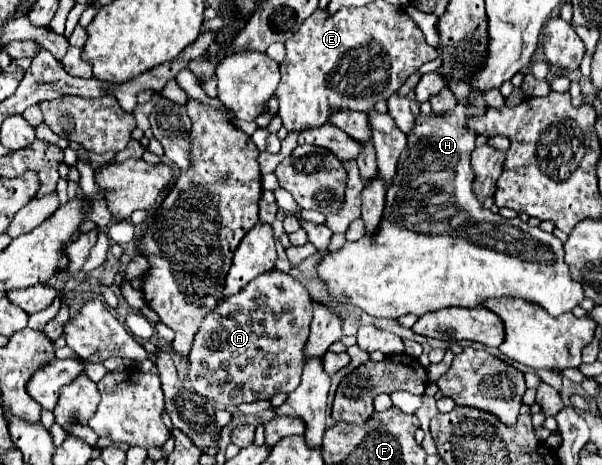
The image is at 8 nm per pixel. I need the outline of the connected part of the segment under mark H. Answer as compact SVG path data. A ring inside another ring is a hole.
M461 100L461 102L457 104L457 108L455 108L451 114L445 114L445 116L431 114L431 116L425 116L425 118L423 118L423 116L417 118L417 122L415 122L415 130L413 130L411 134L407 134L407 142L409 142L409 144L405 146L405 150L403 150L403 154L401 154L401 158L399 158L399 170L397 170L395 182L393 182L393 186L387 190L387 204L385 204L385 212L383 212L383 226L379 226L379 234L375 234L375 238L367 238L367 236L363 236L363 238L357 240L357 242L347 242L339 252L331 252L331 254L327 254L325 260L319 264L319 278L327 282L331 296L333 296L339 304L347 304L347 302L349 302L351 306L357 306L357 308L365 310L367 314L371 314L371 316L375 316L375 318L399 318L399 316L403 316L403 314L417 314L417 316L423 316L423 314L427 314L427 312L435 312L435 310L441 310L441 308L453 308L453 306L461 306L461 308L483 308L483 302L485 302L487 298L505 298L505 296L509 296L509 298L521 298L521 300L527 300L527 302L531 302L531 304L543 306L551 316L561 316L561 314L565 314L565 312L571 312L575 306L579 306L579 304L583 302L583 298L585 298L583 286L581 286L577 280L571 278L569 266L563 262L563 242L561 242L555 234L543 232L539 226L529 226L529 224L523 222L521 218L503 218L501 214L495 214L495 212L491 212L491 210L485 210L485 208L479 204L479 200L475 198L475 194L473 194L473 190L471 190L471 164L469 164L469 160L471 160L471 152L473 152L473 148L475 148L475 136L471 134L471 130L469 130L467 124L465 124L467 114L471 114L471 112L465 112L465 104L467 104L467 100ZM437 172L443 172L443 174L447 174L447 176L451 174L451 176L453 176L453 188L431 188L429 184L431 184L431 180L435 180L435 174L437 174Z

